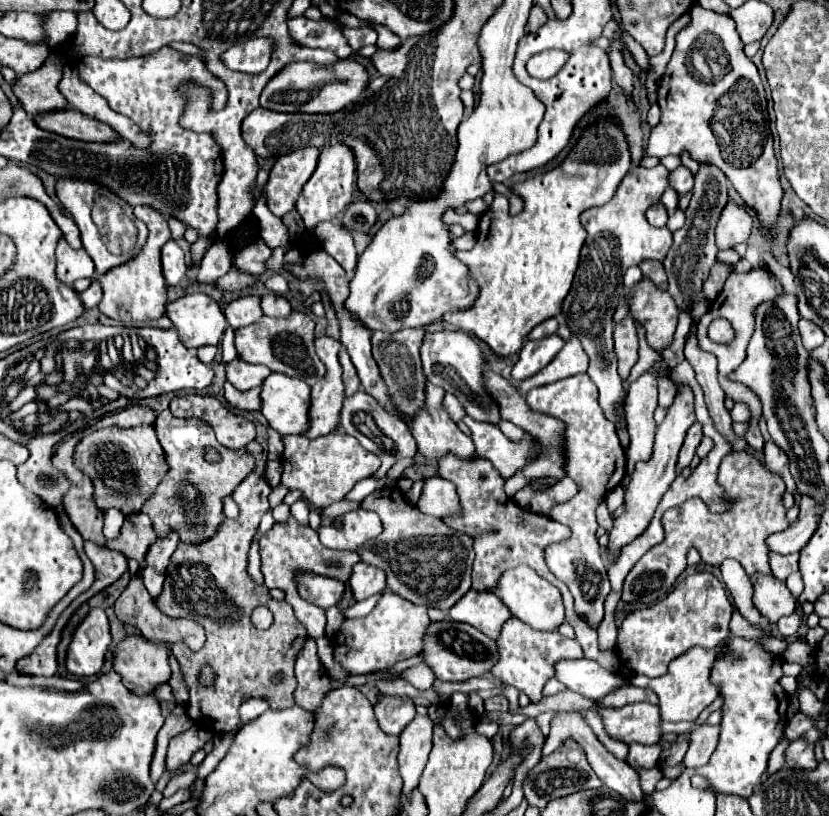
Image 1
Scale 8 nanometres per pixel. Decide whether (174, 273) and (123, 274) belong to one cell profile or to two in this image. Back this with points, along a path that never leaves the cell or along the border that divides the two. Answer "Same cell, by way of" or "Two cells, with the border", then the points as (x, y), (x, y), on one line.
Two cells, with the border (167, 286), (166, 280), (164, 279), (162, 273), (161, 250), (162, 247), (168, 241), (170, 241), (171, 238)

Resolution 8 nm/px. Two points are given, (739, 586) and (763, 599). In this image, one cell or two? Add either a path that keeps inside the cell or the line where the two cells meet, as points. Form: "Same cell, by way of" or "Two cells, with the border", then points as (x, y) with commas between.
Two cells, with the border (747, 574), (753, 587), (752, 603), (757, 612), (760, 612), (760, 615), (765, 620), (768, 620), (771, 626)

